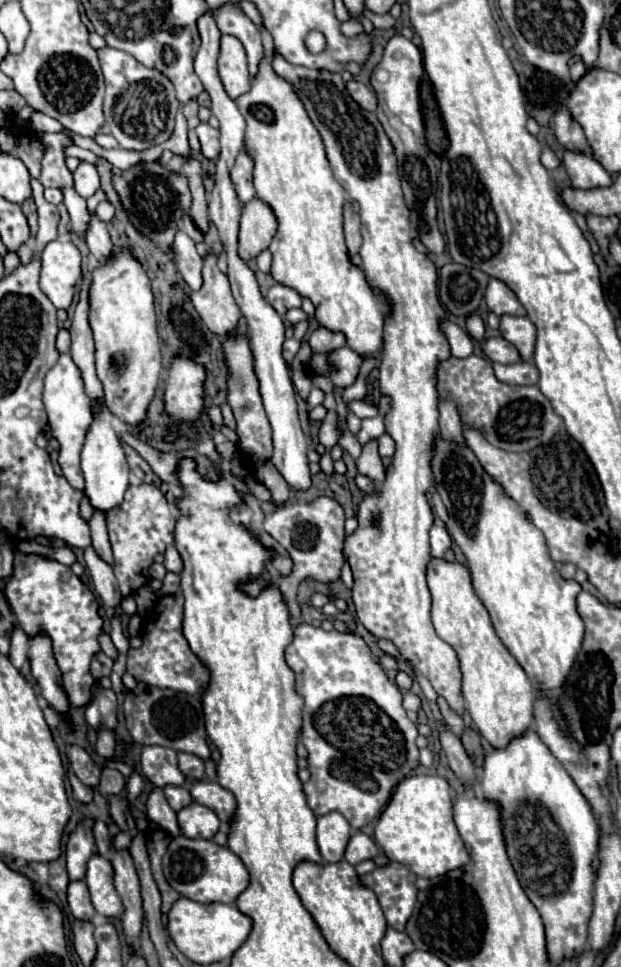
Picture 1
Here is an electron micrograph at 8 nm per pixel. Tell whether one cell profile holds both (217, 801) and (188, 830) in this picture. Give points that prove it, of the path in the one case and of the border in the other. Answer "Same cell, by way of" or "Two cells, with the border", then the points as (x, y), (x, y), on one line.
Two cells, with the border (193, 801), (198, 802), (198, 804), (203, 804), (204, 806), (210, 807), (210, 810), (213, 810), (218, 815), (218, 818), (221, 820), (223, 826)

